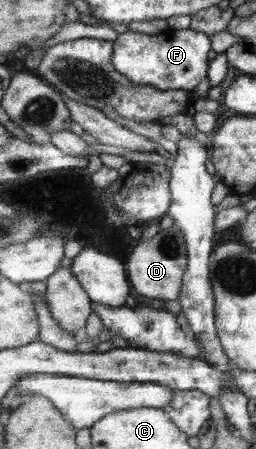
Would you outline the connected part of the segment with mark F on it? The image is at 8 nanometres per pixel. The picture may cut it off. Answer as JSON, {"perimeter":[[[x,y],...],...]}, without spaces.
{"perimeter":[[[167,28],[157,34],[140,32],[121,33],[114,41],[114,68],[134,85],[149,85],[163,91],[183,89],[192,91],[203,81],[208,72],[208,53],[211,40],[207,34],[194,29]]]}

